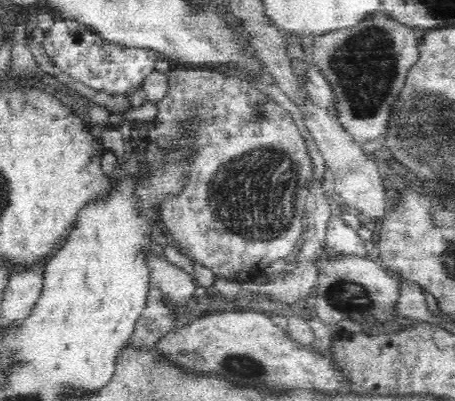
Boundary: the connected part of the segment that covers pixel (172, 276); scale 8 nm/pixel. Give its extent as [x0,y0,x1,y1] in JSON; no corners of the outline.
[131,253,195,348]

